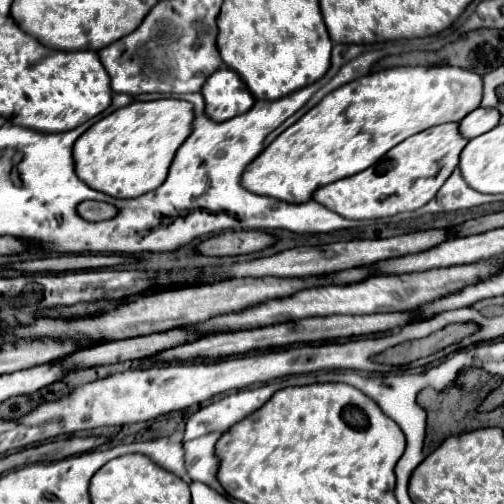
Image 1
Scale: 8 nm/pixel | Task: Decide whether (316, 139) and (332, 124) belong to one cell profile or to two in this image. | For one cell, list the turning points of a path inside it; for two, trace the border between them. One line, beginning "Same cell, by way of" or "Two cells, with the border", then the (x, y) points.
Same cell, by way of (328, 137)

